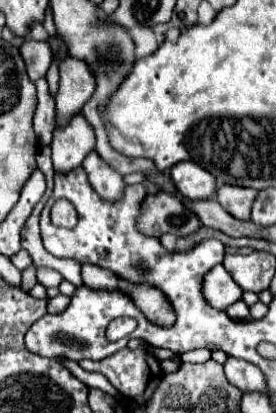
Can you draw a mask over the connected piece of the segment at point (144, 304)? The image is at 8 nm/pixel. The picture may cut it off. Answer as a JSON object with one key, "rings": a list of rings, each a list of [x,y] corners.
{"rings":[[[125,282],[125,292],[135,300],[137,306],[141,306],[141,312],[155,324],[161,324],[161,326],[171,326],[175,320],[173,320],[173,310],[167,302],[167,298],[153,286],[149,284],[129,284]]]}

